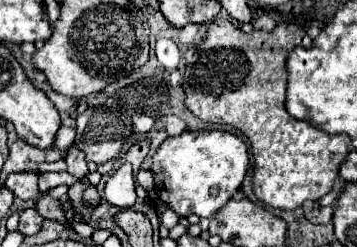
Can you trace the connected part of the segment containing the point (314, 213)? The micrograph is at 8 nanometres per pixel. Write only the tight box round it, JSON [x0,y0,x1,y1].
[306,206,334,224]

